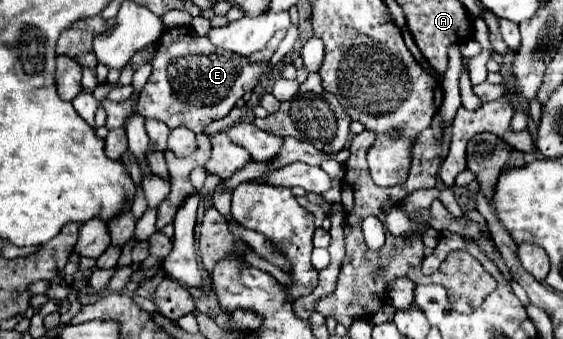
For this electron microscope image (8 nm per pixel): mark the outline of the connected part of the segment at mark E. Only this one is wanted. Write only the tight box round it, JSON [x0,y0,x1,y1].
[137,25,269,135]

